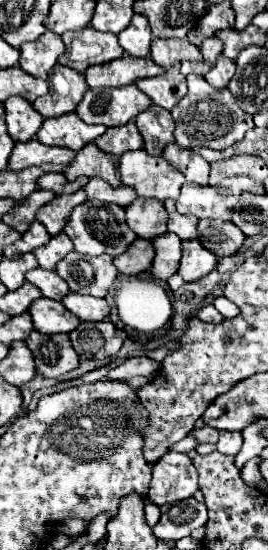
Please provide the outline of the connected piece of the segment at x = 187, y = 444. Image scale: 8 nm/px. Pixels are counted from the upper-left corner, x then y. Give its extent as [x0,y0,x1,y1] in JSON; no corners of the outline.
[170,434,200,452]

